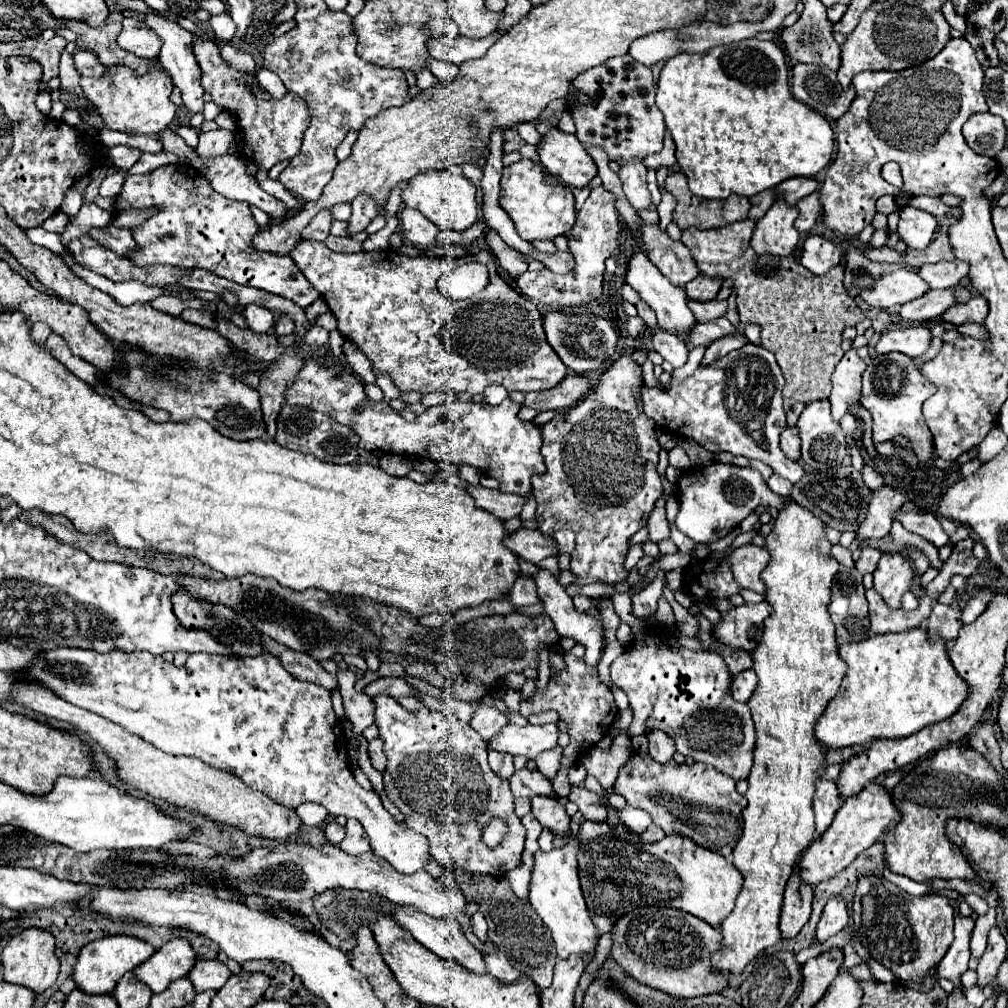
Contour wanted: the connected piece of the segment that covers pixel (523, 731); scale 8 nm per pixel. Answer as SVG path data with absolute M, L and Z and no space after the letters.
M508 723L504 731L496 735L496 739L488 741L488 747L510 755L524 755L528 759L536 759L540 753L558 745L558 735L560 729L556 723L526 725L526 727Z

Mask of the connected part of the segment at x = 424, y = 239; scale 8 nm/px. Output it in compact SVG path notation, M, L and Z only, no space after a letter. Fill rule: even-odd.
M404 207L400 211L400 221L402 221L402 235L408 243L412 243L418 249L424 249L434 243L434 237L438 229L416 209Z

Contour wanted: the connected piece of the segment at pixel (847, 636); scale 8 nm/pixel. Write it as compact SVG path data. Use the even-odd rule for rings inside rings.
M842 567L836 573L828 611L836 625L838 645L868 639L870 635L868 601L864 597L862 575L858 573L858 569Z

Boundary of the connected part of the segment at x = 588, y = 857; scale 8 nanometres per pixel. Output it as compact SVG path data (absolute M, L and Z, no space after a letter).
M584 821L578 835L582 837L582 851L578 855L580 885L592 921L596 923L600 935L610 931L614 927L614 921L618 921L624 913L644 903L682 909L718 929L720 923L726 919L726 915L730 915L744 883L744 877L740 875L740 871L736 871L732 863L728 863L722 855L716 855L714 851L698 847L696 843L692 843L692 839L684 835L672 835L672 837L666 835L658 843L644 843L640 835L626 833L622 827L614 831L608 823L592 823L592 821Z

